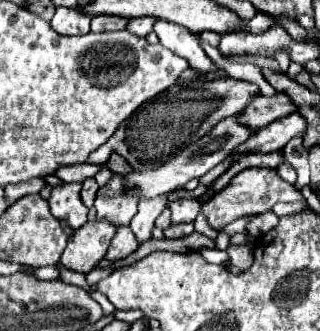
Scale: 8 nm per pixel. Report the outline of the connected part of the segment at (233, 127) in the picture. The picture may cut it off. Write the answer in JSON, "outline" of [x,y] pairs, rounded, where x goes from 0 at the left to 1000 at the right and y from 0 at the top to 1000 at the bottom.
{"outline":[[[725,347],[725,353],[694,360],[650,408],[638,408],[613,432],[588,438],[563,468],[550,468],[544,480],[531,480],[513,505],[469,511],[469,517],[450,517],[450,523],[406,523],[400,541],[394,541],[400,565],[419,565],[431,595],[488,595],[488,589],[544,577],[550,565],[575,565],[606,535],[631,535],[638,523],[650,523],[663,505],[675,505],[706,468],[719,468],[738,444],[750,444],[756,432],[769,432],[806,396],[806,384],[756,378],[744,366],[744,353],[750,347]]]}

